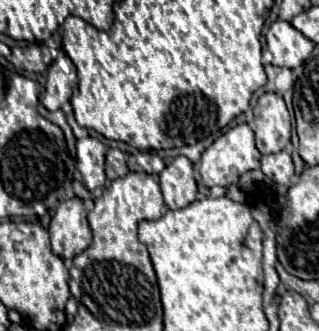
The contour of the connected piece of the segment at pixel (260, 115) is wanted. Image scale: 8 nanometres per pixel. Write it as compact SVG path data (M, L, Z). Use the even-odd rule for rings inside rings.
M264 93L254 107L256 147L262 155L278 153L290 143L290 113L278 93Z

